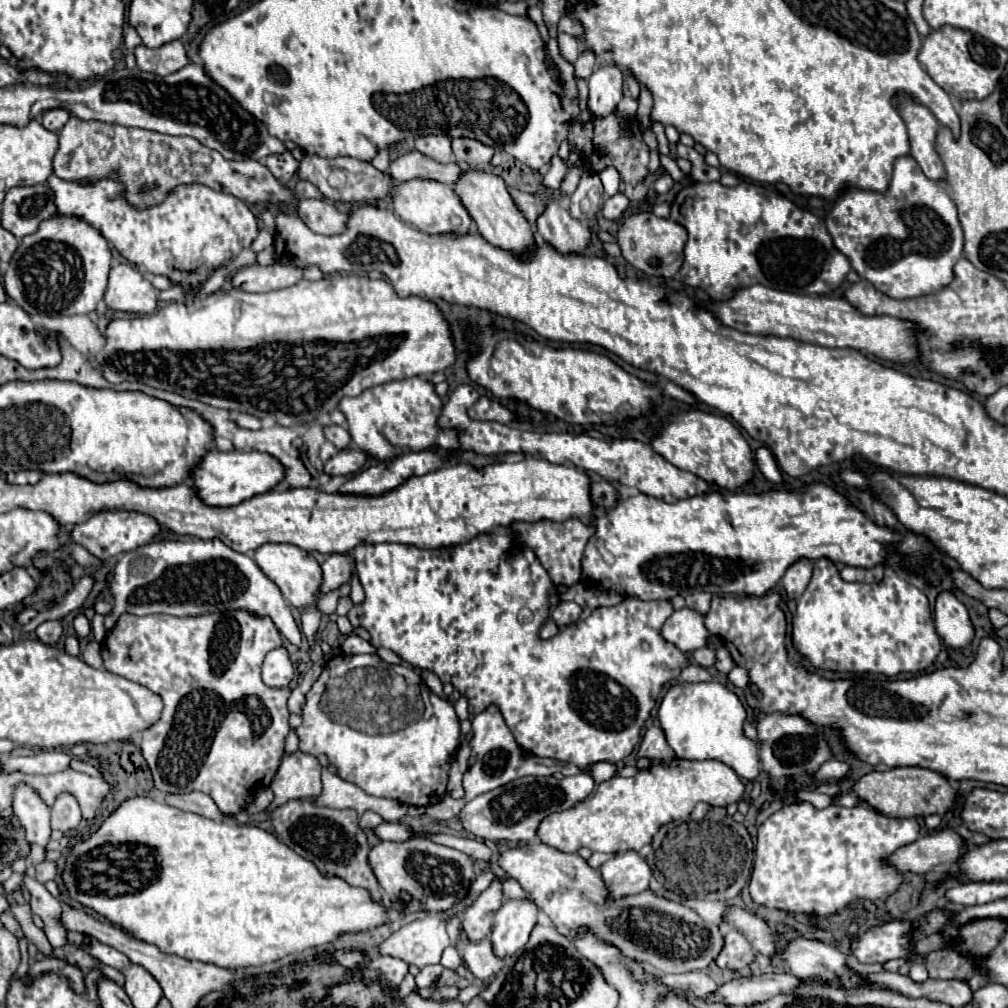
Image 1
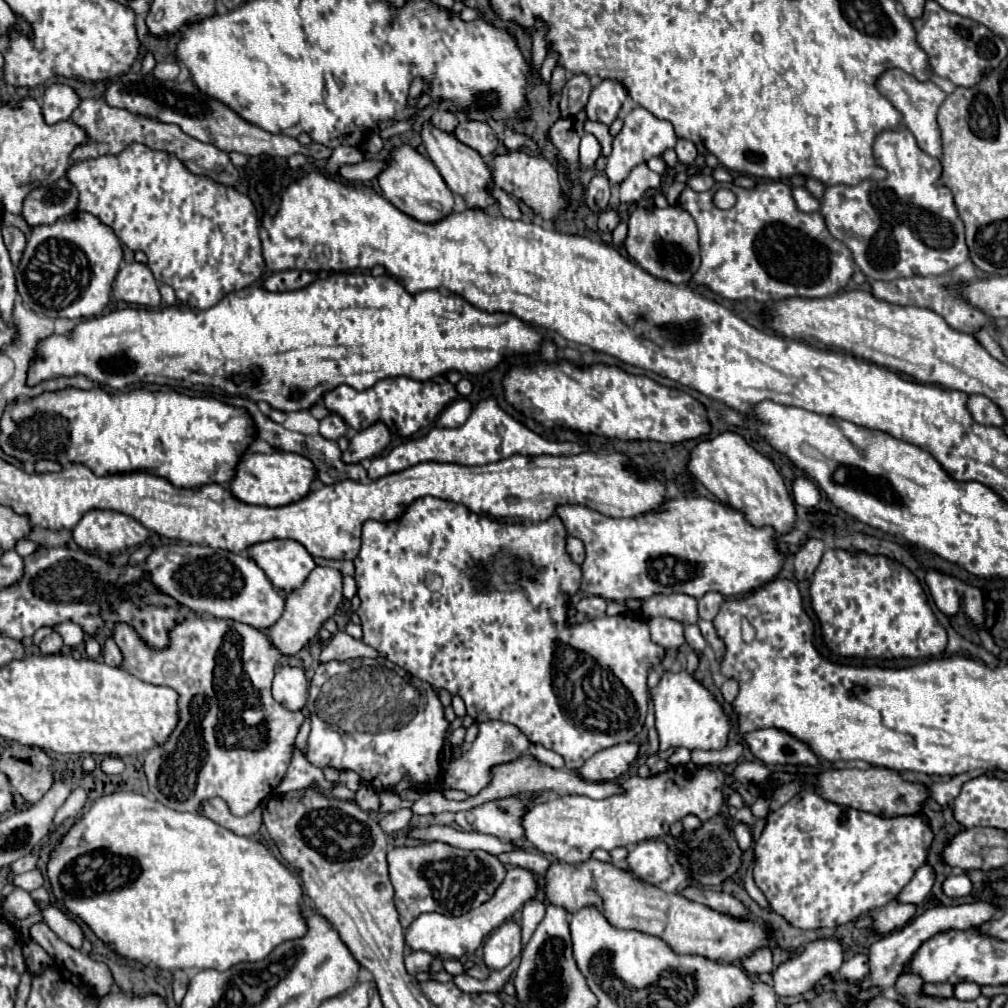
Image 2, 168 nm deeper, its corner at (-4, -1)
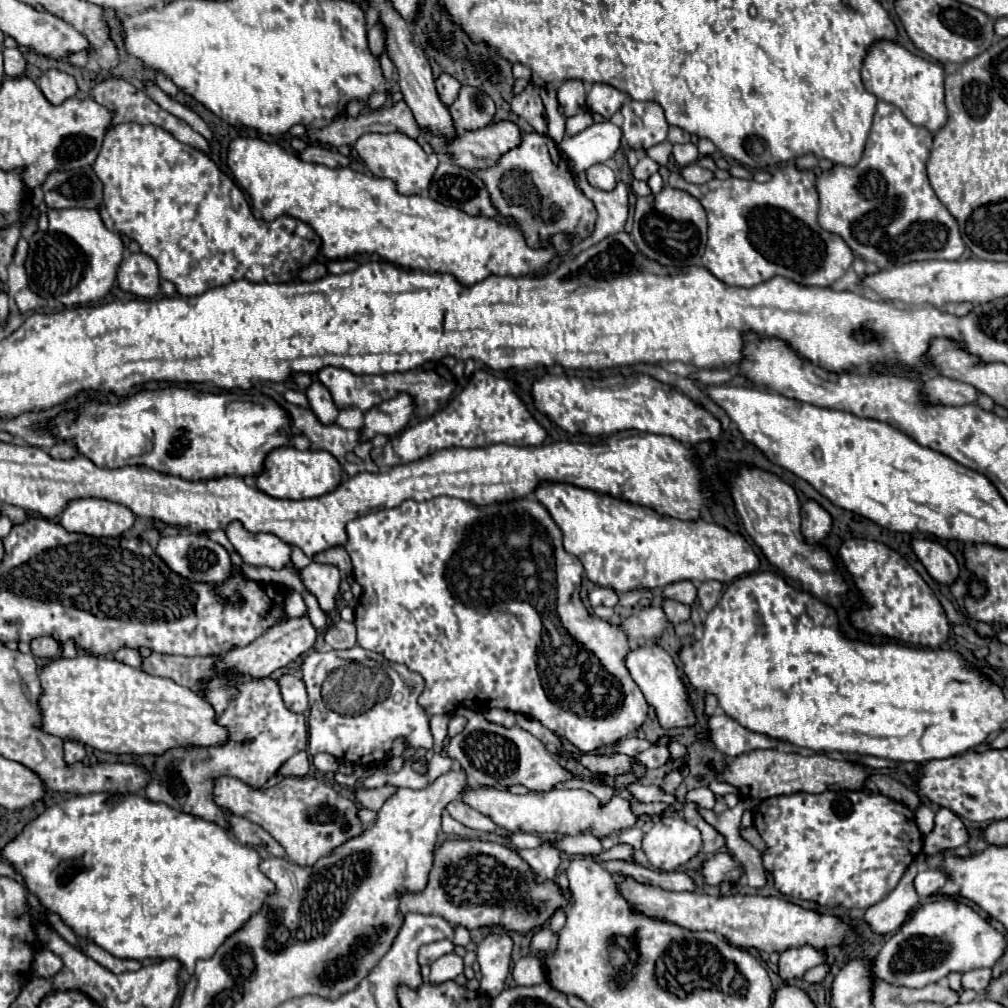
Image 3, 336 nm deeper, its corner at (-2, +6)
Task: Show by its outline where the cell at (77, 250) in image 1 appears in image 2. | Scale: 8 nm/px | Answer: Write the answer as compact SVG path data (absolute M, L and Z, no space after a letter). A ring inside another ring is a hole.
M75 211L53 225L33 229L23 259L15 269L17 291L23 303L43 317L89 319L101 315L109 303L111 287L123 259L117 235L91 213Z

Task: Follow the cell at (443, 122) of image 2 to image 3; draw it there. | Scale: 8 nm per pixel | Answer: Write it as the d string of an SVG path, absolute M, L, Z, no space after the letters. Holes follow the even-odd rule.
M441 74L437 80L435 80L435 86L437 86L437 92L439 92L439 98L445 106L451 106L457 96L459 96L459 90L461 90L461 84L451 78L449 74Z

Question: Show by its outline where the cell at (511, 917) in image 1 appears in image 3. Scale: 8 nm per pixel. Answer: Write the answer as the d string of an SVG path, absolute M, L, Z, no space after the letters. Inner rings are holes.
M491 932L477 946L477 962L481 966L481 990L489 996L497 996L505 988L509 974L513 940L507 932Z

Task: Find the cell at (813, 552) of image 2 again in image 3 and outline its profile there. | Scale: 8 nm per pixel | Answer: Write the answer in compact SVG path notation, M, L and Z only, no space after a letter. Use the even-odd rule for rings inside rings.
M807 502L801 508L801 534L807 544L819 544L831 530L831 516L817 502Z

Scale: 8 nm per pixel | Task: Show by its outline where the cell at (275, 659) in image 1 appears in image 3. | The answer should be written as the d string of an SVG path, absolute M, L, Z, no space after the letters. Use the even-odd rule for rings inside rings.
M283 674L277 680L277 684L281 688L281 696L283 696L285 706L291 712L303 714L307 710L307 692L305 692L303 680L299 676L293 676L293 674Z

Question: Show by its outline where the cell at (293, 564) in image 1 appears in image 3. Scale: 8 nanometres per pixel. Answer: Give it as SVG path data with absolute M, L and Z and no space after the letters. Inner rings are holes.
M229 524L225 530L235 550L241 554L245 564L267 566L273 570L293 568L291 562L291 546L273 534L253 534L245 532L241 524Z

